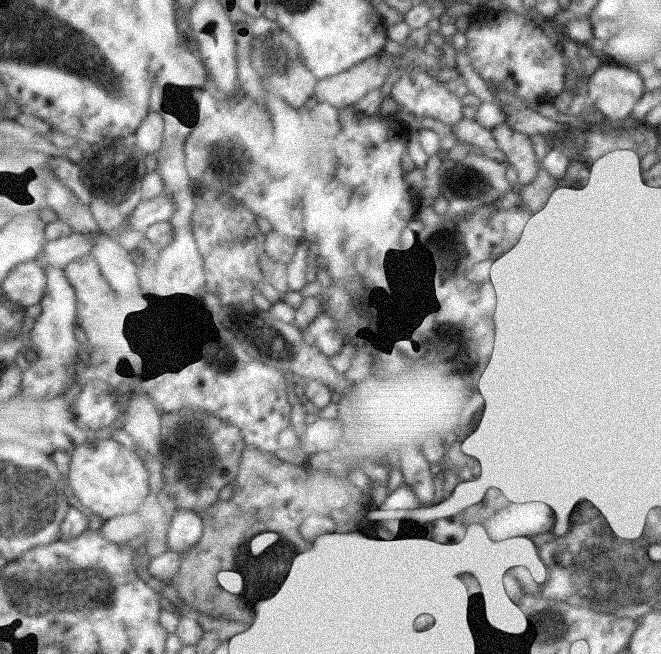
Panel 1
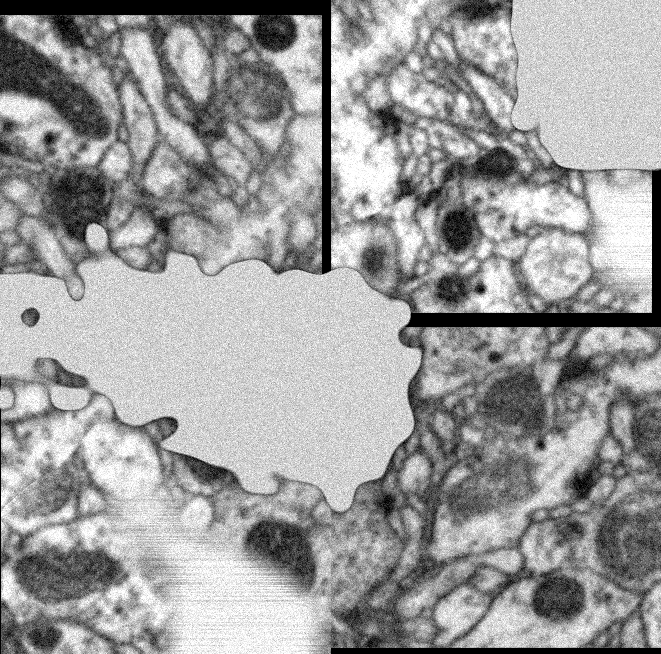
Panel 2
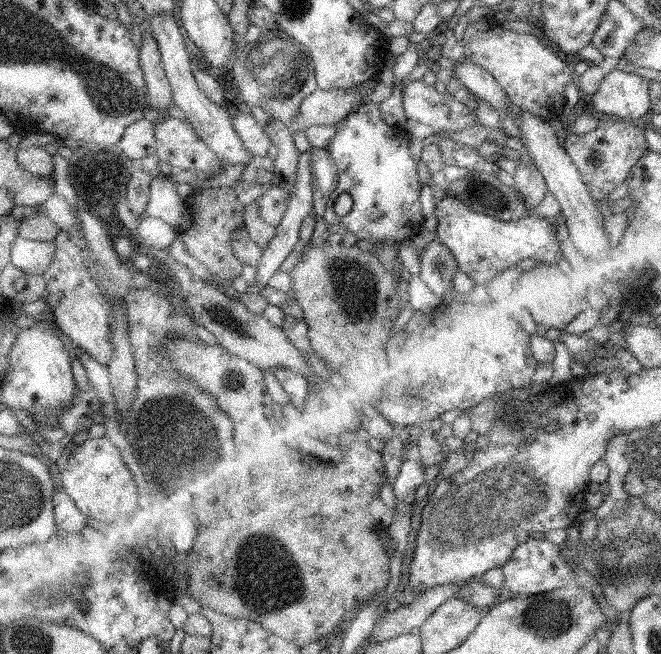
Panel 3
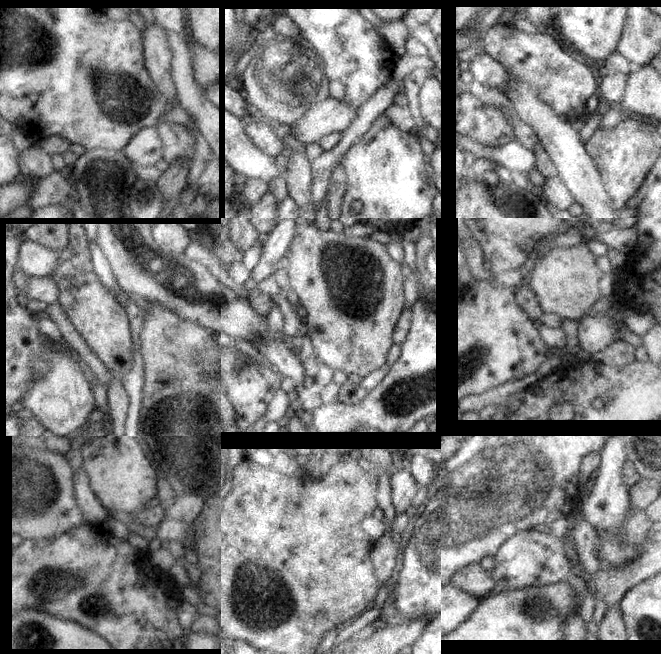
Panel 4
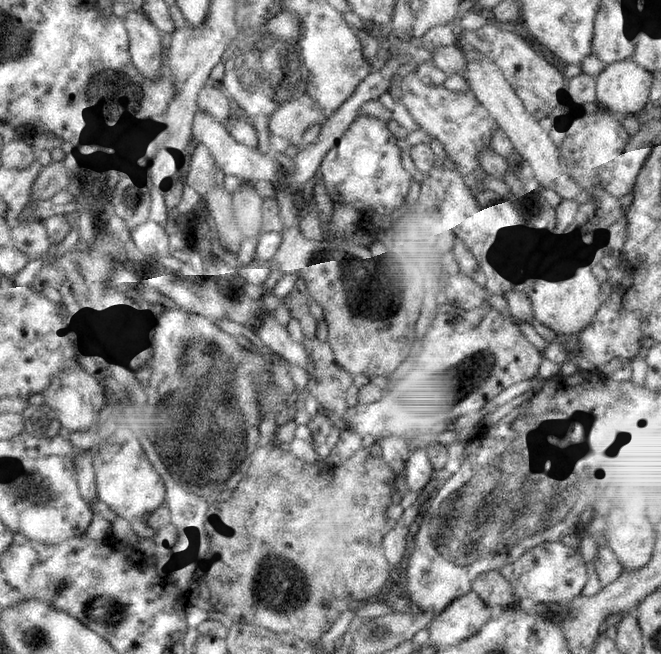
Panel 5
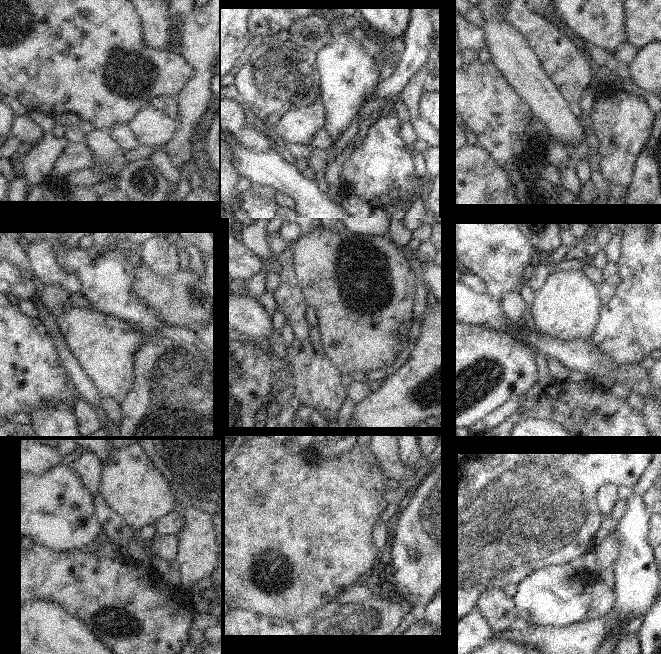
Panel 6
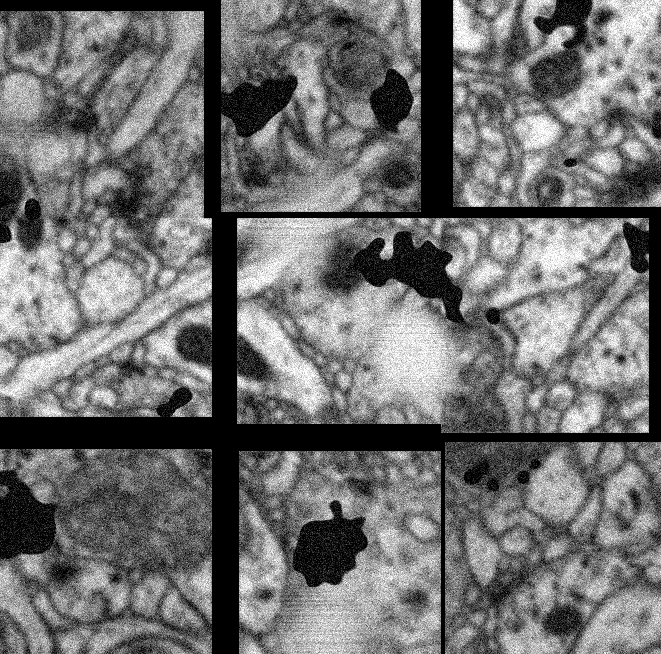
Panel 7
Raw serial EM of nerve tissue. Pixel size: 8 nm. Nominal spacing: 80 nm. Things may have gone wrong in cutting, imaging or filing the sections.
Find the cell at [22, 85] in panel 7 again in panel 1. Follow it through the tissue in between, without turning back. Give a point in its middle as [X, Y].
[614, 90]

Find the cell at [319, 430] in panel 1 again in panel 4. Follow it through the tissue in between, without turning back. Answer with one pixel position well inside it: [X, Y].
[476, 338]

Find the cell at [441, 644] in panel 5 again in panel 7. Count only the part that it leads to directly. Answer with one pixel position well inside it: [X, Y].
[174, 609]

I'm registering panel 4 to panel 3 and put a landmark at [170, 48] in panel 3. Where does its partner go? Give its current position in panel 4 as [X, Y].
[176, 52]

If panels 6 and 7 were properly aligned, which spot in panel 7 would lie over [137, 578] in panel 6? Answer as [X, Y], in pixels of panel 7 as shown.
[543, 571]

